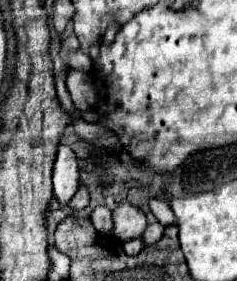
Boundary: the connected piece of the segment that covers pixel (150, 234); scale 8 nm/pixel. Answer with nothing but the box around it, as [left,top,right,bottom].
[142,223,164,245]

